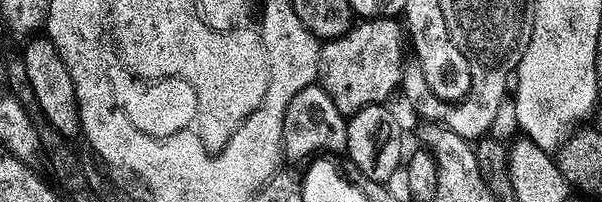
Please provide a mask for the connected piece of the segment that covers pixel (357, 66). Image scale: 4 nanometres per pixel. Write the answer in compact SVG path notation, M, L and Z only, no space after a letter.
M396 18L360 20L340 37L324 40L320 44L318 84L322 85L329 99L333 99L333 107L345 115L386 102L386 97L394 89L396 92L403 83L403 45L405 49L405 29Z

